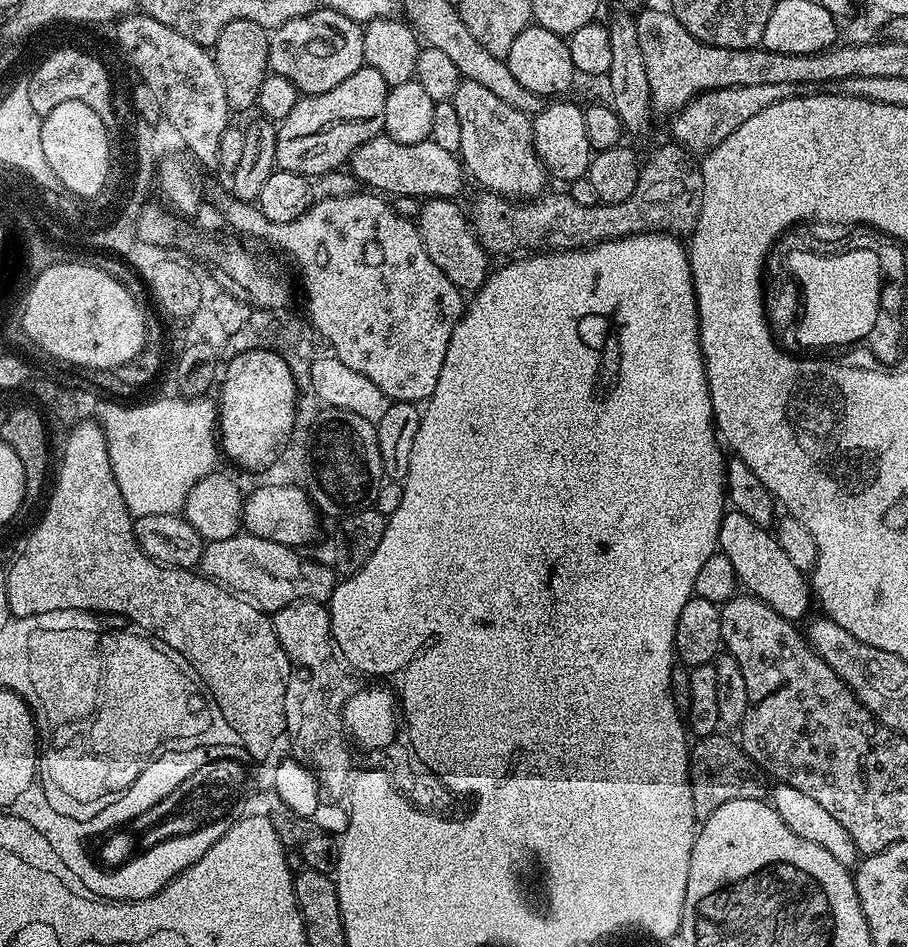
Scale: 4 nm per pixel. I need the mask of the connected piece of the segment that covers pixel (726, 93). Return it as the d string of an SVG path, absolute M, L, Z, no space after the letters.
M777 82L774 86L734 86L703 92L700 96L695 96L681 112L671 117L671 139L693 154L707 154L714 146L730 138L730 134L734 134L738 126L742 126L742 122L754 118L754 114L762 114L766 106L789 100L797 92L797 85L786 82Z

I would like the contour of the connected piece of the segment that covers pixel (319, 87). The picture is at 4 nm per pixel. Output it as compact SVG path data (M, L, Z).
M320 6L294 22L286 22L268 37L268 66L271 71L290 78L299 92L306 96L326 94L338 82L346 82L350 74L365 67L362 38L364 29L355 20L338 14L338 10Z

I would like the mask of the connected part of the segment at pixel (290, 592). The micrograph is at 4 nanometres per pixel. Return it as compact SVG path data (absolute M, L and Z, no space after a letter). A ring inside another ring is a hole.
M237 534L207 541L198 568L208 579L223 584L229 592L251 600L265 614L271 614L299 600L327 602L332 599L332 592L338 583L337 573L327 563L319 564L300 555L304 554L278 542Z

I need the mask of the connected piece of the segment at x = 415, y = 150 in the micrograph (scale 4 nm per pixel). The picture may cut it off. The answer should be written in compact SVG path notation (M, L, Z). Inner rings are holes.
M386 135L370 138L370 142L362 142L358 150L354 150L350 161L350 169L361 180L365 189L385 197L415 196L417 198L435 198L450 200L459 197L464 188L466 171L458 159L457 153L442 150L438 142L426 139L422 142L407 144L394 142Z

